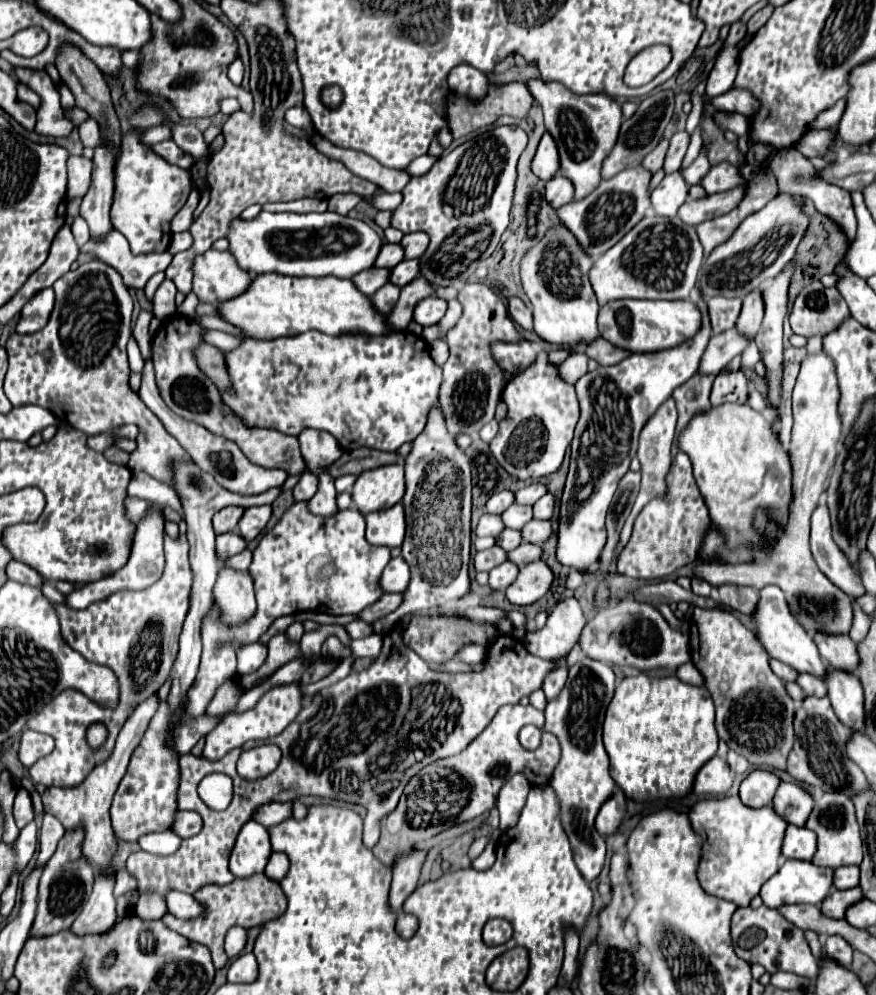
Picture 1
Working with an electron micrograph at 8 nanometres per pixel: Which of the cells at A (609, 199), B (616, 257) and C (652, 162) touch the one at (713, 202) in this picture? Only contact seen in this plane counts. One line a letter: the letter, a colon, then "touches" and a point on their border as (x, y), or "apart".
A: apart
B: touches (684, 222)
C: apart

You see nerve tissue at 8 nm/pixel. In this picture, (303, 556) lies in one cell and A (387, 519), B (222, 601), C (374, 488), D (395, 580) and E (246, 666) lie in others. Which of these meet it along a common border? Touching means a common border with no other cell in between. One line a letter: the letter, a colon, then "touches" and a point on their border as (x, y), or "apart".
A: touches (370, 542)
B: touches (252, 614)
C: touches (358, 509)
D: touches (381, 575)
E: touches (236, 655)

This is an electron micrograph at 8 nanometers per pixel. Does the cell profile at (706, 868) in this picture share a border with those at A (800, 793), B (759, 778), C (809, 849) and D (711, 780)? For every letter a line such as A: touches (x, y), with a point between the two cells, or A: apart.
A: touches (779, 813)
B: touches (751, 806)
C: touches (782, 842)
D: touches (713, 796)

